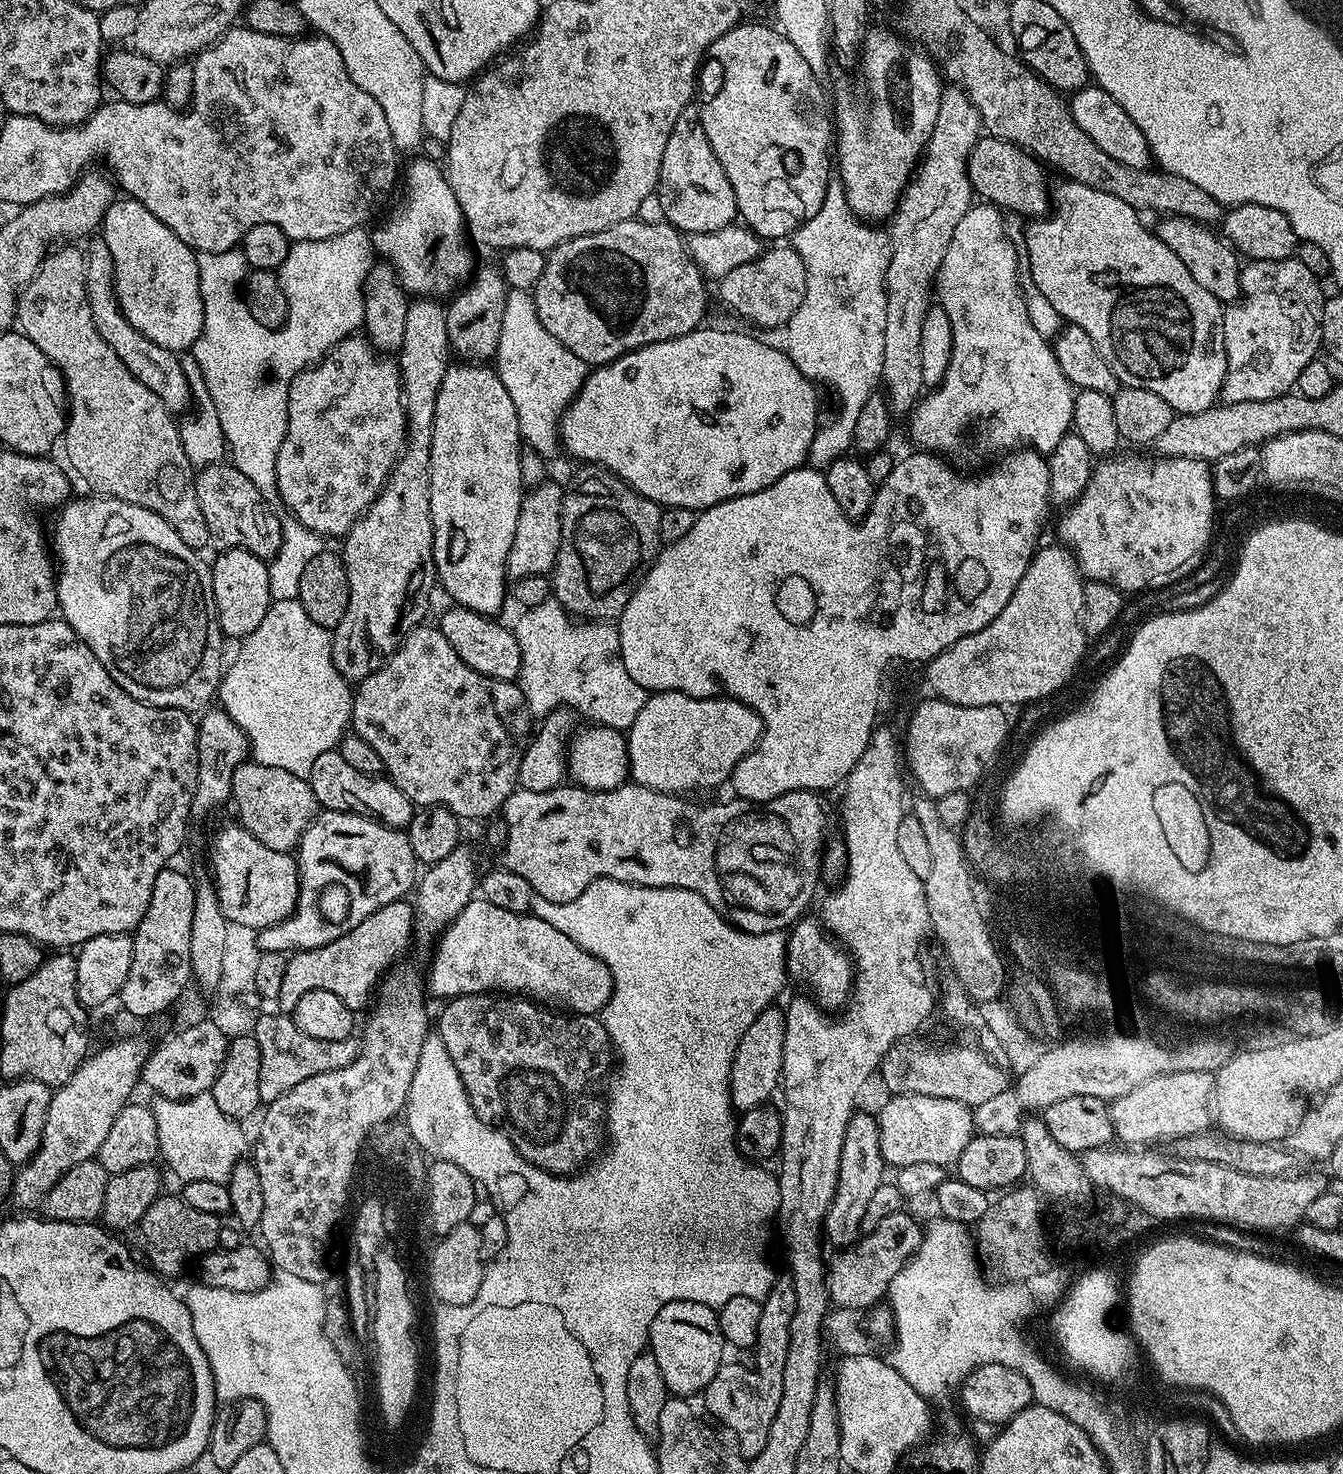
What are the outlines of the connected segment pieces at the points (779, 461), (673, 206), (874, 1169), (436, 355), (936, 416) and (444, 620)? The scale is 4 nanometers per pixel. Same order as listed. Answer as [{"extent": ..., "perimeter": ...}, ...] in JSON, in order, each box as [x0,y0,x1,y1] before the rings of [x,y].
[{"extent":[558,326,822,510],"perimeter":[[[701,326],[685,336],[642,346],[638,350],[618,357],[612,364],[593,367],[588,377],[584,379],[579,394],[560,417],[558,440],[563,451],[565,448],[570,455],[577,456],[584,464],[599,464],[601,468],[610,470],[618,478],[625,480],[635,492],[650,498],[655,504],[664,508],[674,506],[697,510],[712,508],[724,500],[766,490],[774,486],[774,482],[778,482],[782,474],[790,474],[790,470],[801,467],[808,459],[808,451],[822,420],[820,396],[816,393],[817,385],[799,372],[798,366],[783,347],[775,348],[774,345],[767,344],[756,336],[747,336],[744,332],[723,332],[720,328],[708,327]]]},{"extent":[658,103,737,234],"perimeter":[[[695,103],[684,107],[682,114],[678,114],[678,122],[674,122],[674,130],[670,130],[666,150],[662,153],[658,195],[662,202],[665,221],[681,234],[722,230],[737,219],[734,186],[730,186],[730,178],[726,178],[722,162],[718,162],[718,158],[714,158],[714,150],[710,150],[710,138],[706,138],[706,130],[702,130],[702,114]]]},{"extent":[822,1110,886,1250],"perimeter":[[[863,1110],[852,1113],[850,1122],[846,1126],[846,1134],[842,1142],[842,1154],[838,1166],[838,1182],[836,1193],[828,1213],[824,1216],[822,1236],[825,1241],[833,1244],[833,1249],[843,1250],[853,1247],[859,1241],[864,1228],[866,1208],[870,1206],[870,1197],[878,1186],[885,1183],[886,1165],[884,1155],[880,1149],[880,1122],[875,1115],[872,1116]]]},{"extent":[331,298,450,682],"perimeter":[[[416,298],[406,310],[406,331],[398,353],[400,388],[404,391],[404,413],[408,419],[408,439],[384,489],[374,503],[343,537],[342,559],[348,579],[348,605],[342,622],[331,633],[334,666],[349,682],[359,682],[374,674],[395,652],[401,640],[425,623],[432,584],[437,583],[436,564],[432,560],[432,515],[430,514],[430,446],[434,430],[434,406],[442,378],[450,367],[450,349],[446,334],[446,308],[433,298]]]},{"extent":[908,202,1074,460],"perimeter":[[[987,202],[973,203],[972,207],[962,214],[962,222],[954,226],[954,238],[950,238],[950,246],[946,246],[946,258],[942,258],[942,266],[936,275],[934,285],[934,296],[946,310],[946,318],[950,318],[950,330],[954,330],[954,350],[950,354],[950,366],[946,366],[946,378],[937,388],[931,389],[927,394],[921,395],[916,402],[916,407],[912,409],[908,420],[908,432],[912,435],[912,440],[916,443],[917,449],[933,454],[939,454],[944,458],[952,456],[977,456],[980,460],[986,460],[990,456],[999,457],[1013,450],[1020,450],[1027,446],[1031,451],[1041,454],[1050,454],[1058,442],[1062,442],[1064,436],[1069,435],[1072,427],[1072,397],[1074,389],[1072,384],[1062,374],[1062,366],[1058,366],[1058,358],[1052,352],[1052,344],[1038,330],[1034,330],[1032,319],[1028,313],[1028,307],[1024,301],[1024,288],[1020,284],[1020,272],[1022,264],[1016,261],[1018,256],[1017,245],[1010,242],[1010,238],[1004,229],[1006,216],[995,204]]]},{"extent":[438,606,522,681],"perimeter":[[[451,606],[440,616],[438,627],[446,642],[454,646],[454,654],[470,666],[470,670],[478,670],[478,674],[486,674],[486,678],[515,681],[520,675],[522,666],[522,650],[518,650],[518,638],[511,627],[499,624],[499,619],[483,616],[469,608]]]}]

